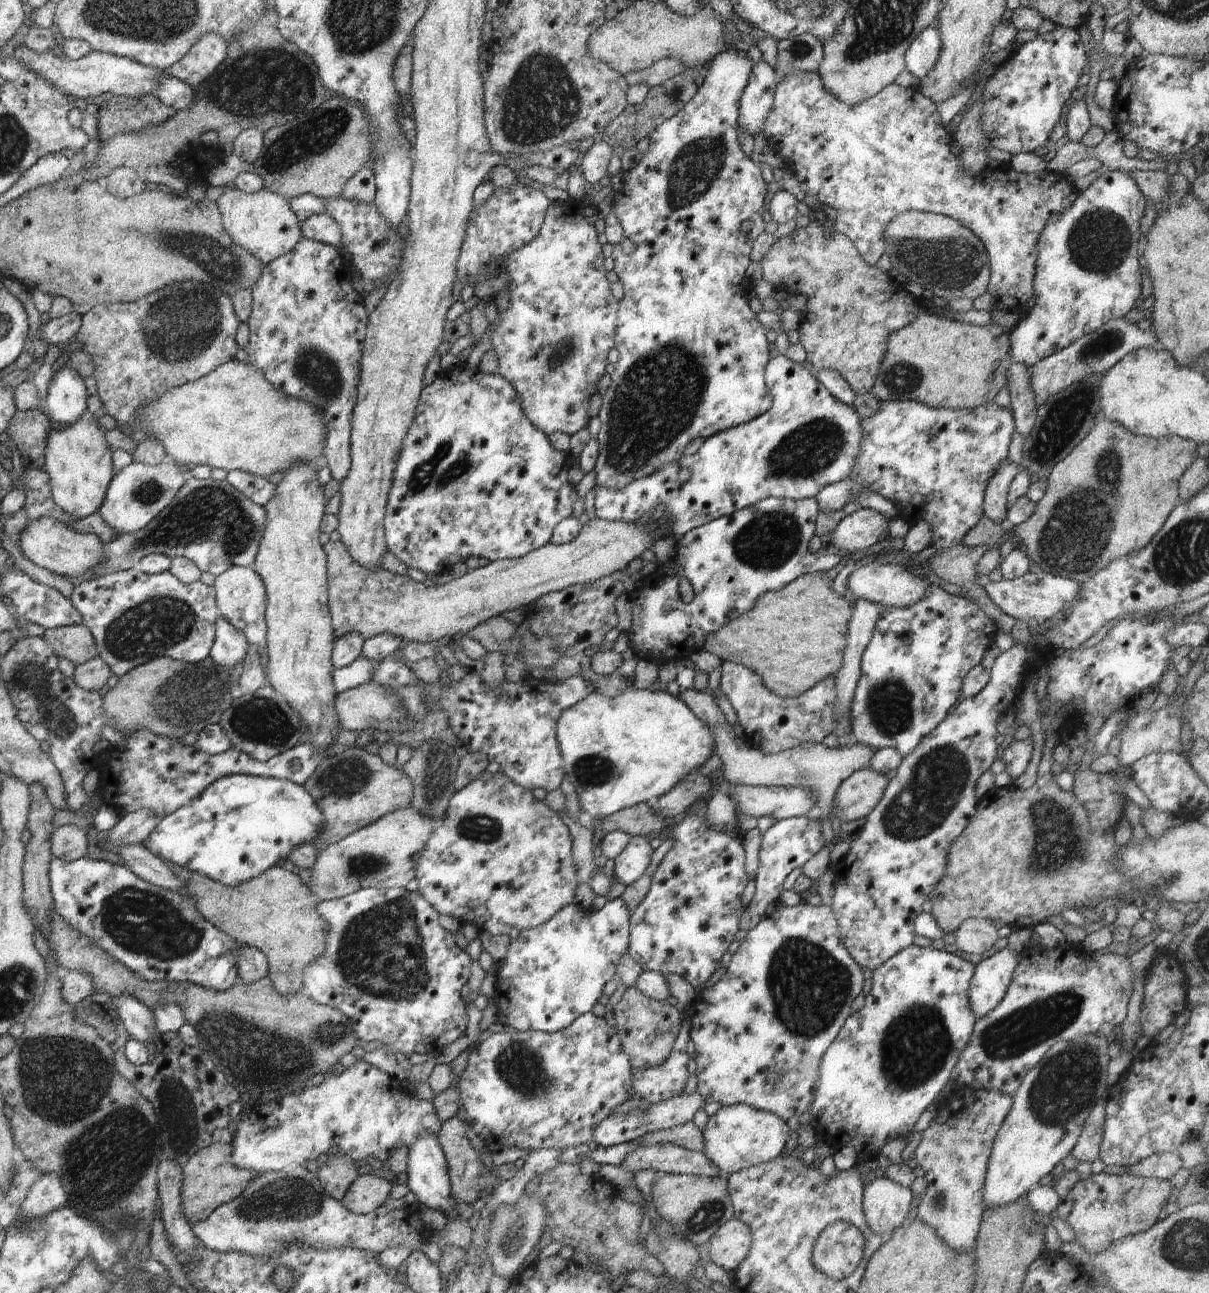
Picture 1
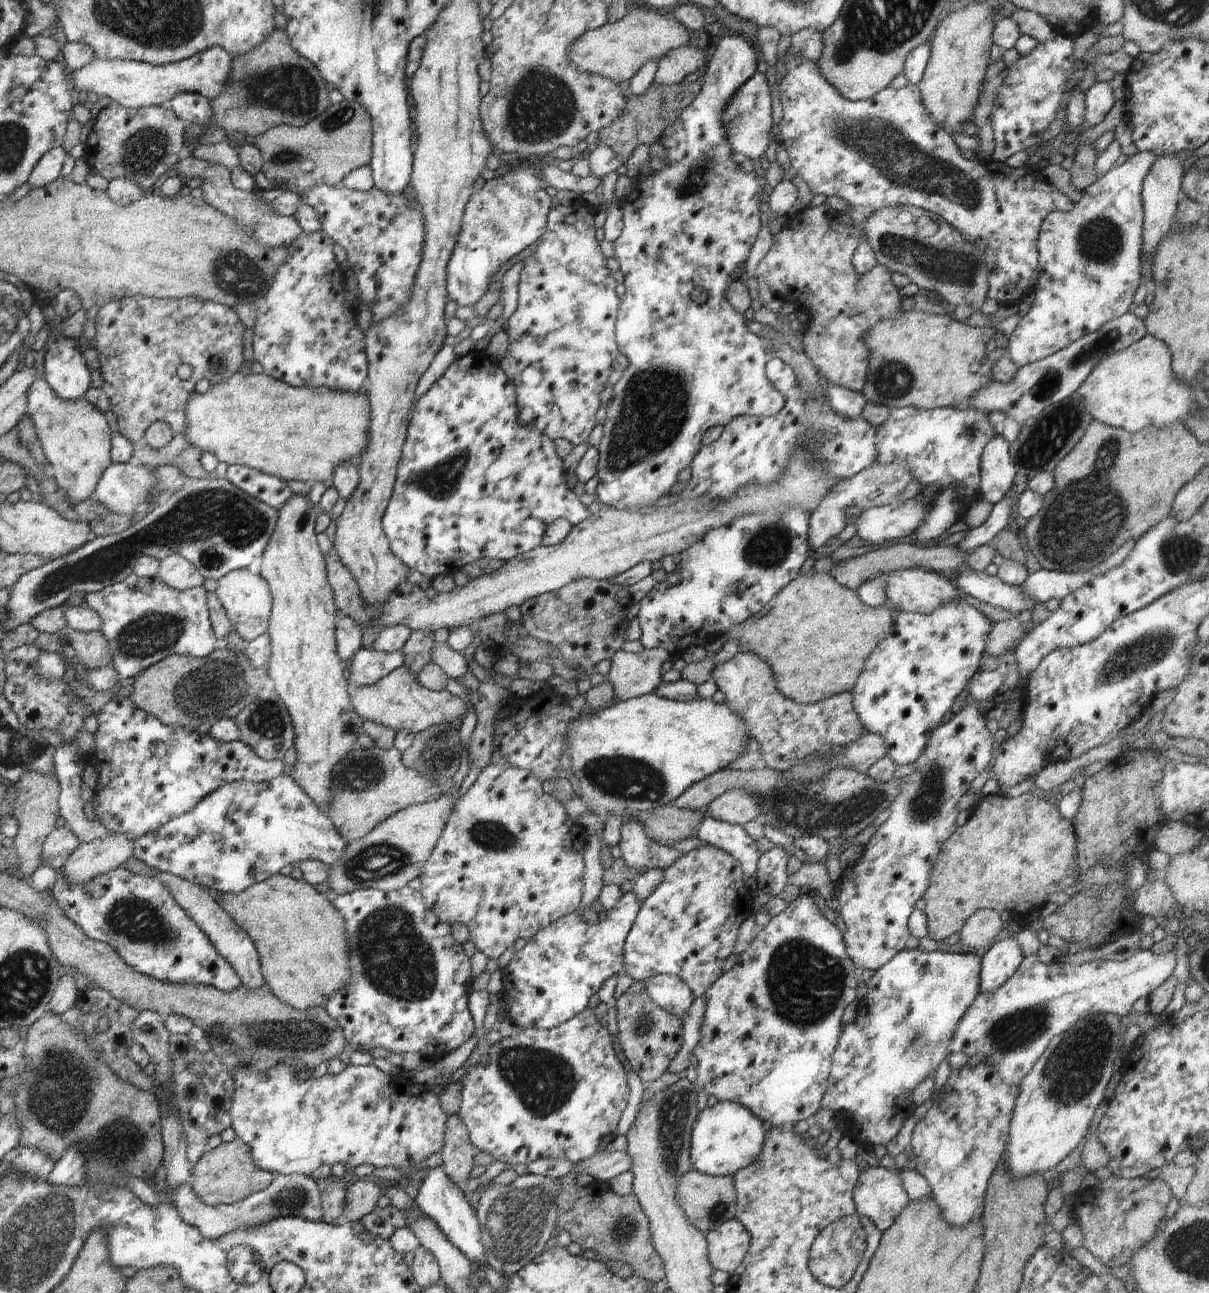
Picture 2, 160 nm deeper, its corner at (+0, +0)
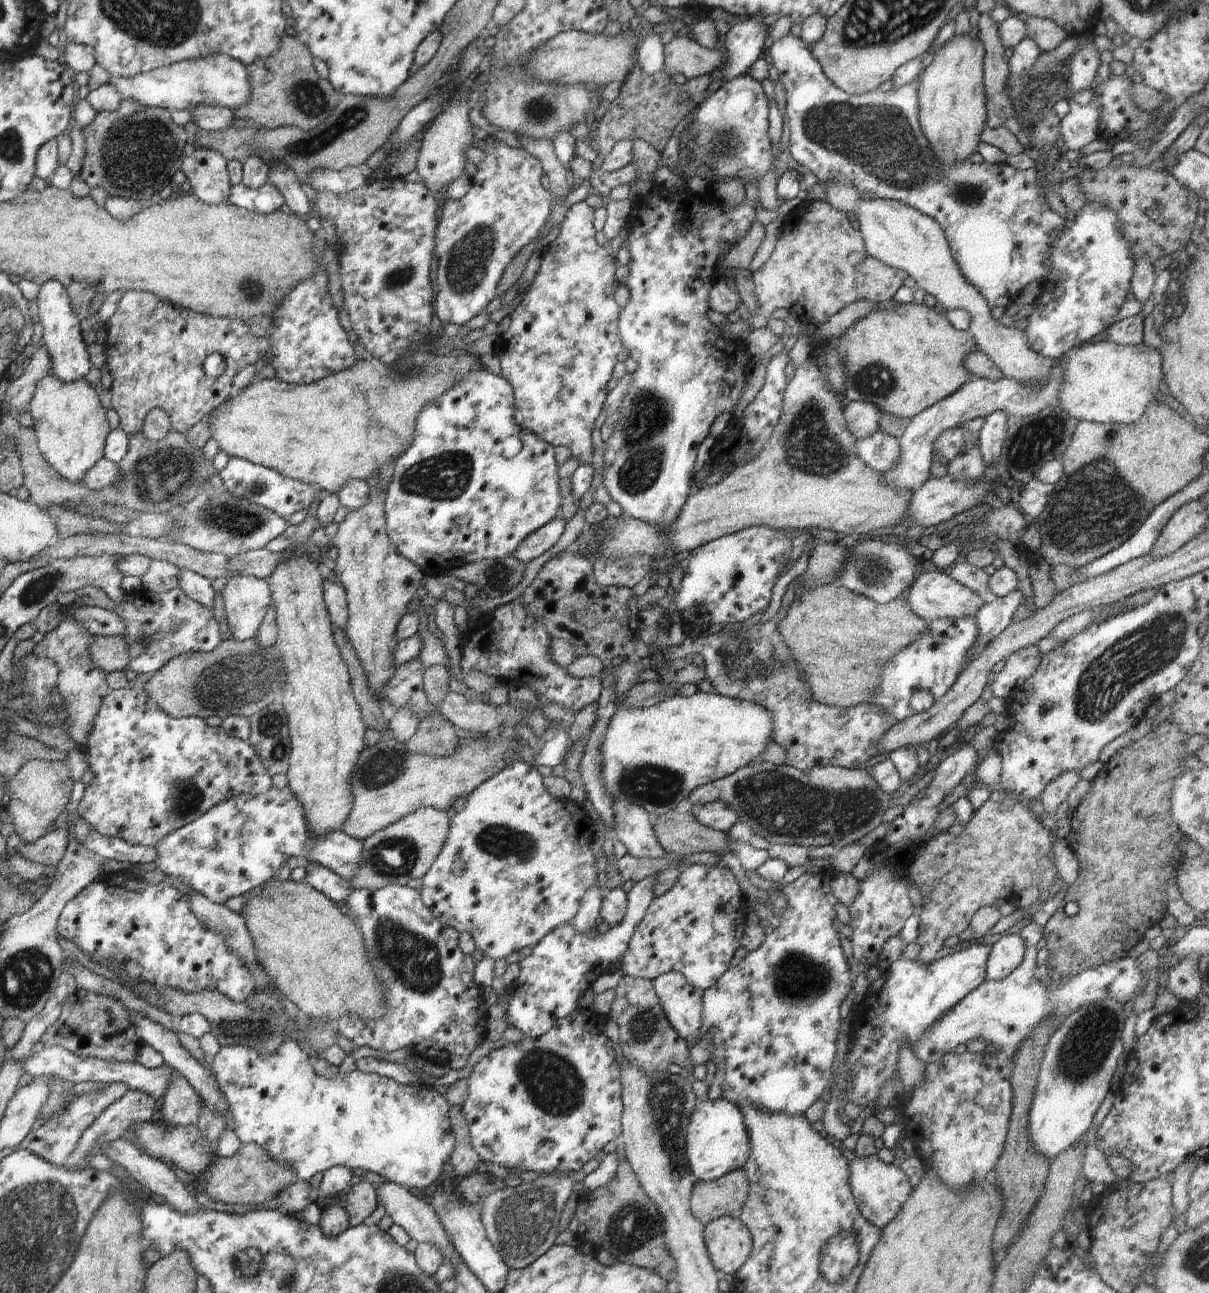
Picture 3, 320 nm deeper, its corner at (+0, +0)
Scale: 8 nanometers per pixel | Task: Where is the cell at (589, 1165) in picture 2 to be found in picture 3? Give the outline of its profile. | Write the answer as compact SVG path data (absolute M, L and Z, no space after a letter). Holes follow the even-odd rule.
M533 1170L520 1174L523 1183L517 1187L495 1190L484 1198L480 1208L481 1221L487 1237L509 1269L523 1269L555 1244L559 1235L558 1222L565 1200L573 1192L572 1186L585 1178L582 1170L565 1175L540 1175Z

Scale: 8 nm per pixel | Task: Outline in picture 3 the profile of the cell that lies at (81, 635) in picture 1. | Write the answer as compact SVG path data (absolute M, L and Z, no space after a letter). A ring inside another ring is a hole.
M95 636L88 648L93 663L106 674L112 671L128 672L130 657L126 641L119 636Z

